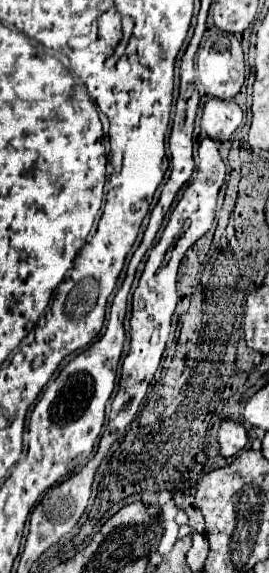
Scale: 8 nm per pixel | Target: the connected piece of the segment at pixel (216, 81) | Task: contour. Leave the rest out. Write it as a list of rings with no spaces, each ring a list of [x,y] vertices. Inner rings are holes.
[[[231,33],[211,35],[199,51],[197,69],[209,95],[230,100],[245,83],[245,57],[241,43]]]

